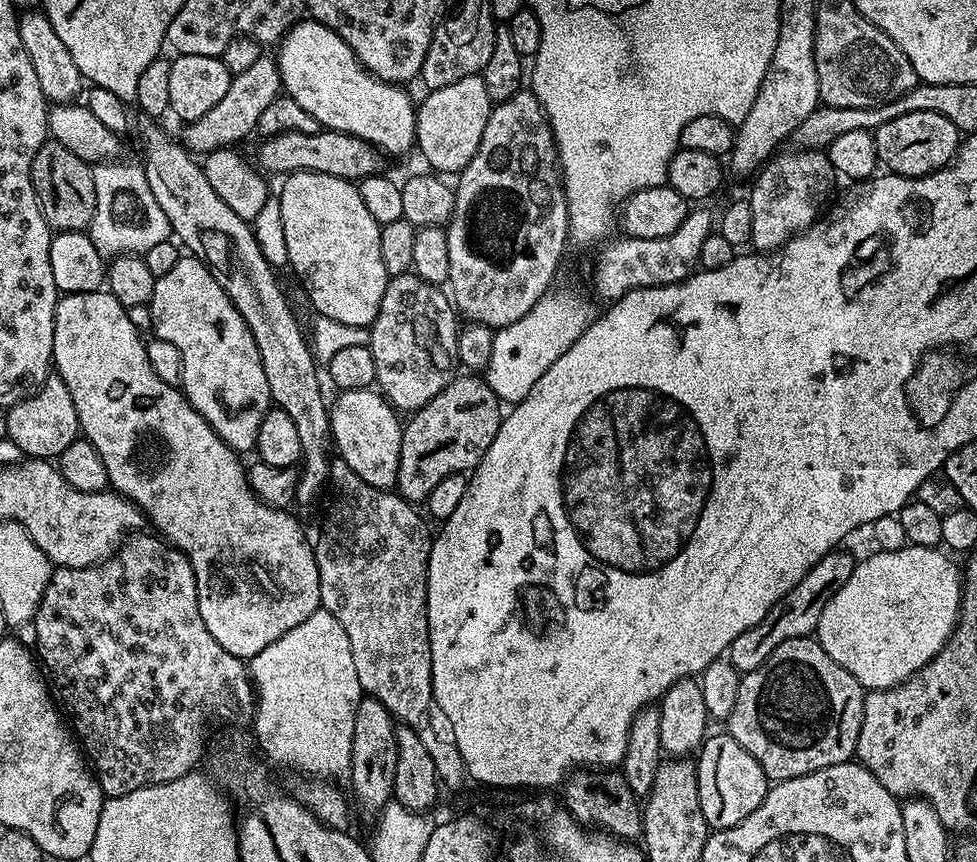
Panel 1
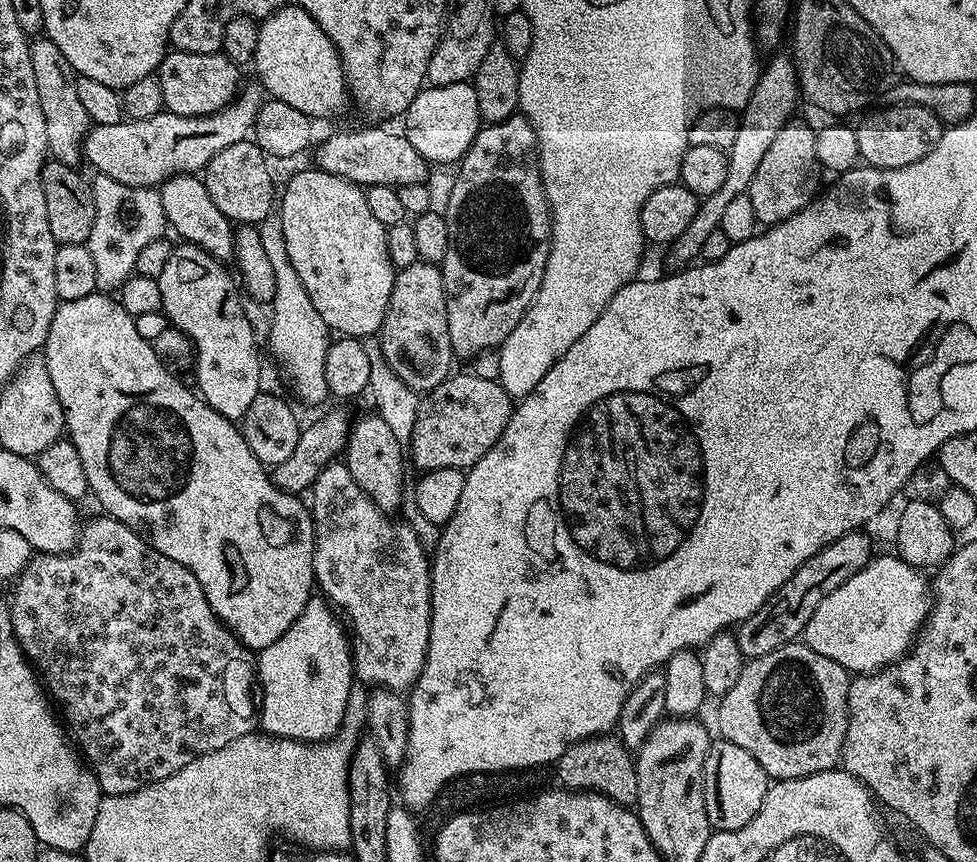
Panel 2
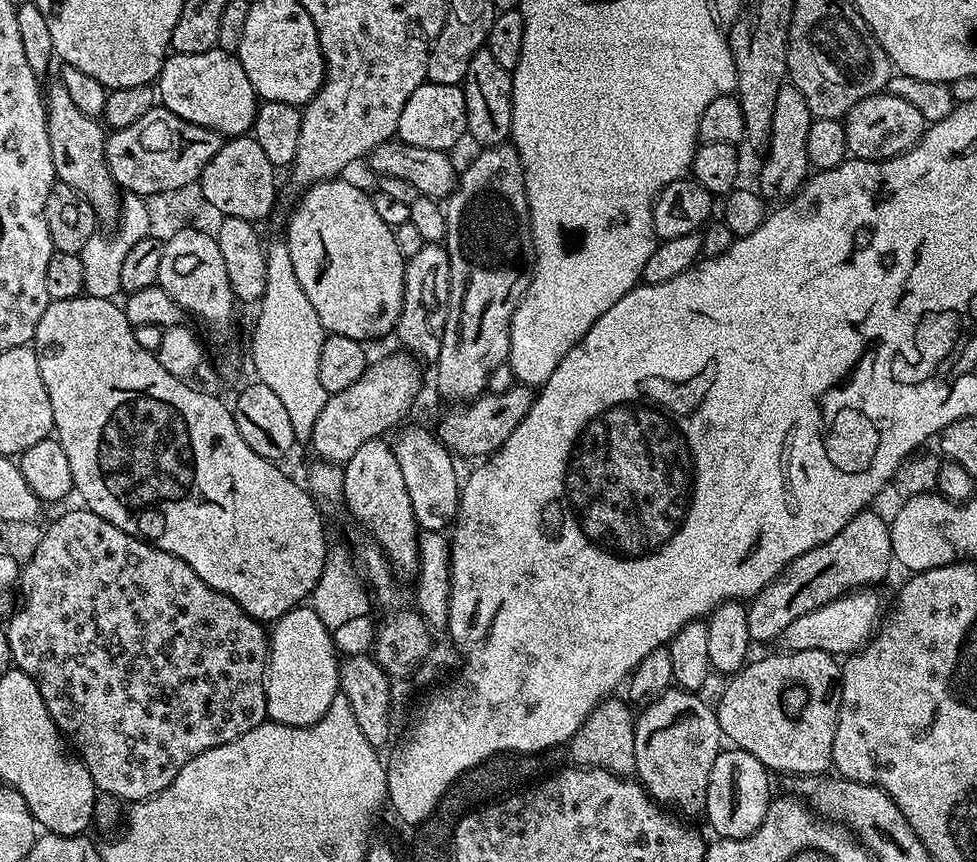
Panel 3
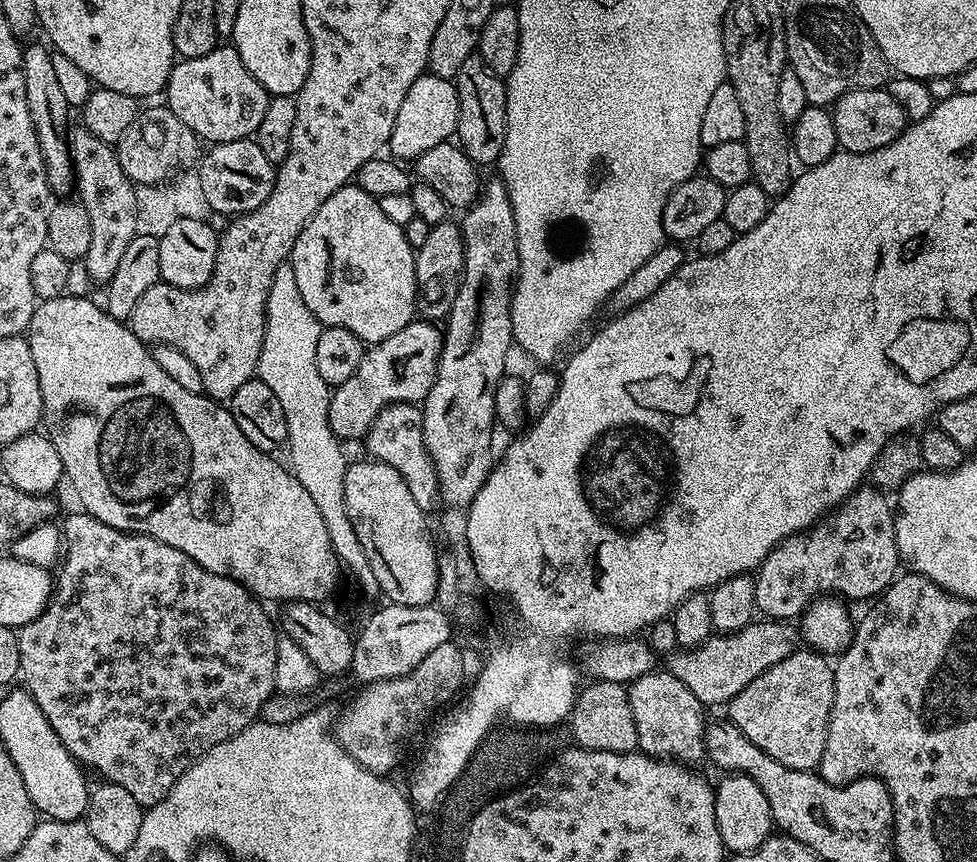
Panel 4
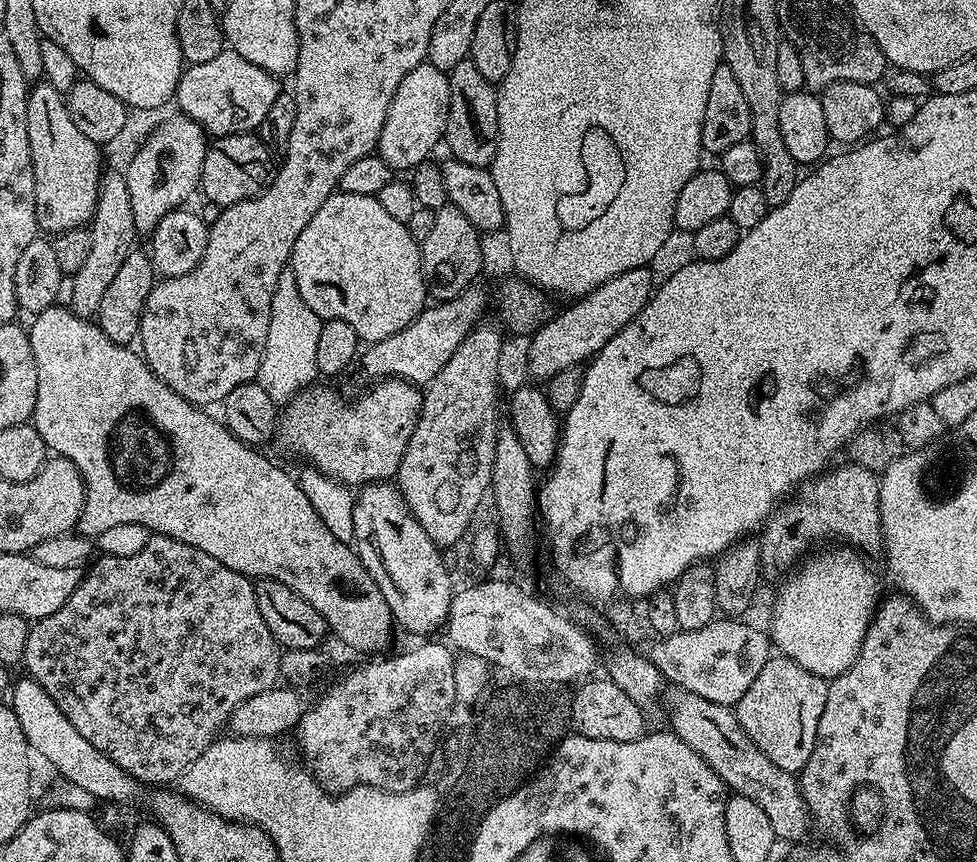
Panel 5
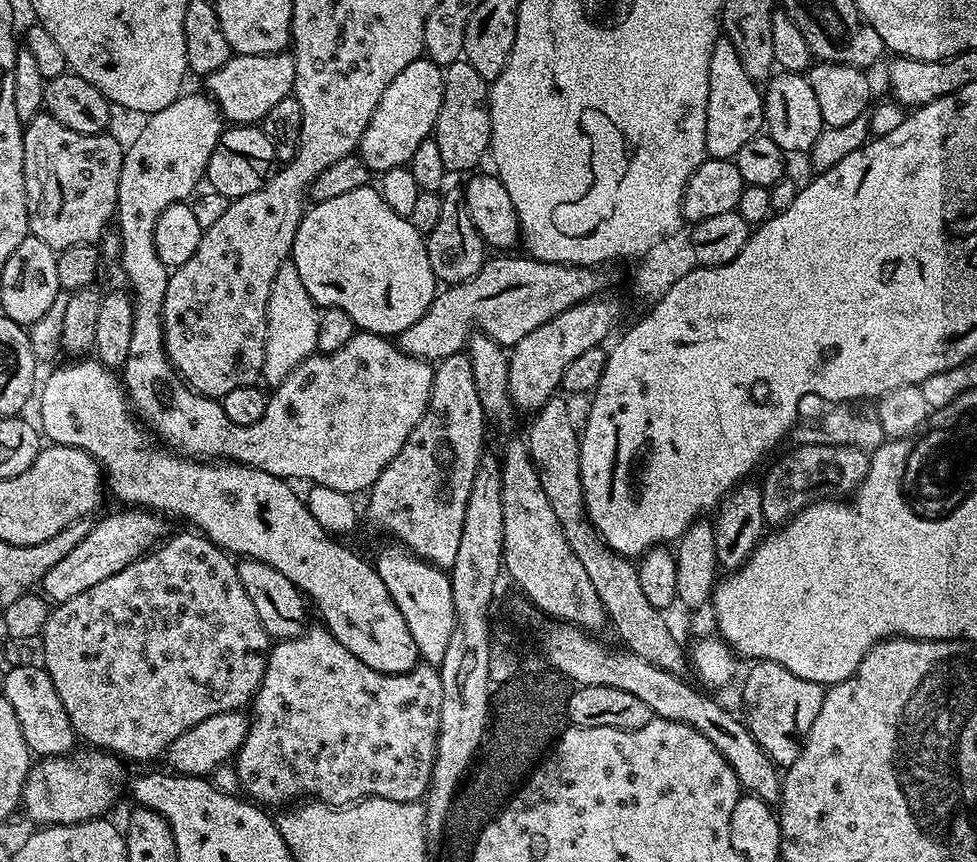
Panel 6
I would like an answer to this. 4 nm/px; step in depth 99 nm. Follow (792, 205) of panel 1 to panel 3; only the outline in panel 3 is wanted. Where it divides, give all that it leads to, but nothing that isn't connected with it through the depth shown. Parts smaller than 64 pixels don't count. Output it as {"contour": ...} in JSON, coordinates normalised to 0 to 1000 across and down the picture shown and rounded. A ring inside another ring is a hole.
{"contour":[[[803,95],[796,104],[796,115],[792,118],[792,137],[788,142],[790,154],[784,173],[786,182],[778,195],[776,222],[783,233],[801,234],[814,227],[827,208],[829,191],[825,179],[825,159],[829,155],[832,138],[829,123],[825,123],[825,114],[821,114],[821,104],[817,104],[810,95]]]}

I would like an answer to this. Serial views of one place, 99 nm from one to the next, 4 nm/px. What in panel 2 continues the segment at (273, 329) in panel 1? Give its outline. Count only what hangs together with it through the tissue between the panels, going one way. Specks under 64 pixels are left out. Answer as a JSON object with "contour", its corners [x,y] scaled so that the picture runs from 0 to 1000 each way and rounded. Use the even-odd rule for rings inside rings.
{"contour":[[[199,202],[180,203],[166,213],[162,222],[166,230],[168,254],[175,266],[176,263],[178,265],[179,269],[184,274],[183,277],[208,289],[223,303],[231,304],[238,298],[241,270],[238,259],[231,254],[230,249],[216,233],[214,222],[211,220],[208,208]]]}

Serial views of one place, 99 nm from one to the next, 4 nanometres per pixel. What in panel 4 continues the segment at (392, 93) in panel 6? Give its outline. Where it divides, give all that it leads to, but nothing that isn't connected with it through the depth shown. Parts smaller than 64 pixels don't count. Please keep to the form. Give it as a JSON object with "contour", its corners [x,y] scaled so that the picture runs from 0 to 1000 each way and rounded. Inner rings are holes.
{"contour":[[[441,86],[429,88],[424,100],[420,100],[416,115],[407,128],[407,138],[403,140],[403,151],[395,168],[396,175],[406,187],[424,188],[436,179],[436,174],[462,164],[467,155],[468,142],[469,109],[466,96]]]}

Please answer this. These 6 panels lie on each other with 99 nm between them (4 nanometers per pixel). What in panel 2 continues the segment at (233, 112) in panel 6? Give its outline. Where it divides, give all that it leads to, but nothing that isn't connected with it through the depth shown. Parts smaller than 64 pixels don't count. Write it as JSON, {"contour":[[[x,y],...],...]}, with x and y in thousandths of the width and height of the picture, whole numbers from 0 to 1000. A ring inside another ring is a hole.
{"contour":[[[173,59],[162,80],[168,124],[173,130],[187,135],[219,132],[242,115],[242,108],[248,101],[246,84],[243,74],[235,72],[235,67],[225,60],[194,63]]]}

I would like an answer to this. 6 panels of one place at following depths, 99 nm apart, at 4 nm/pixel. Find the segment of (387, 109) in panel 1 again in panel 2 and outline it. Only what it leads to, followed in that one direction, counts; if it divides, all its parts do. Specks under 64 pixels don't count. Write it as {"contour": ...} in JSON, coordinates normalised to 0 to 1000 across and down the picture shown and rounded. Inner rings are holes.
{"contour":[[[302,2],[292,3],[291,8],[280,12],[274,19],[269,20],[269,22],[265,24],[265,30],[264,51],[260,58],[258,74],[260,75],[260,80],[262,79],[263,89],[261,88],[261,92],[277,115],[293,118],[295,122],[301,123],[301,128],[309,128],[309,132],[320,137],[327,137],[327,135],[342,135],[351,125],[352,119],[357,119],[358,108],[356,97],[352,94],[352,78],[348,71],[346,58],[342,53],[342,49],[338,49],[338,44],[334,44],[334,35],[330,35],[330,30],[325,30],[325,26],[321,26],[321,21],[317,21],[317,16],[313,16],[313,12],[309,12]]]}

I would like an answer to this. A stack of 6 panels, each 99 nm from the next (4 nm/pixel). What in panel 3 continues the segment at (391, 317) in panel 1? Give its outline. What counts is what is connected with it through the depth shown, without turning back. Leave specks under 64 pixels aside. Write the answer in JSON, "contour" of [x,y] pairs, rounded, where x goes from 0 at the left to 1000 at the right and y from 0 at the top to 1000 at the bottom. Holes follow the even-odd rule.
{"contour":[[[435,281],[428,295],[417,298],[414,307],[414,349],[403,390],[415,399],[410,400],[424,411],[427,419],[444,420],[448,415],[456,378],[462,321],[461,299],[453,282]]]}

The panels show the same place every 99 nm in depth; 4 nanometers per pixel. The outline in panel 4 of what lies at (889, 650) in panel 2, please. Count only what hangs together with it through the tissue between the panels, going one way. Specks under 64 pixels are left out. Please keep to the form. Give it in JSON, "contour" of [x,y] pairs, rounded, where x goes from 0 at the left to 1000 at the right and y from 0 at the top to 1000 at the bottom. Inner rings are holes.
{"contour":[[[778,717],[754,733],[730,735],[722,747],[707,754],[693,755],[687,762],[686,778],[708,802],[710,810],[714,810],[718,817],[741,819],[756,803],[764,800],[764,796],[768,796],[776,782],[788,777],[788,773],[796,773],[800,763],[809,763],[809,759],[813,759],[820,747],[821,739],[814,723]]]}

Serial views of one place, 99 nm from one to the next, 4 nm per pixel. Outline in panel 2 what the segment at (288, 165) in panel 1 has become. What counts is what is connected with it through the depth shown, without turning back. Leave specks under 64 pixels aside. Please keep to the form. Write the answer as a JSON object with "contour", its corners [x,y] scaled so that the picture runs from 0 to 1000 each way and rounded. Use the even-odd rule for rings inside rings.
{"contour":[[[377,146],[365,153],[344,153],[324,166],[322,194],[331,200],[354,206],[376,220],[379,216],[399,216],[406,219],[411,213],[433,213],[439,206],[440,191],[420,169],[420,165],[408,152],[400,153],[397,146]]]}

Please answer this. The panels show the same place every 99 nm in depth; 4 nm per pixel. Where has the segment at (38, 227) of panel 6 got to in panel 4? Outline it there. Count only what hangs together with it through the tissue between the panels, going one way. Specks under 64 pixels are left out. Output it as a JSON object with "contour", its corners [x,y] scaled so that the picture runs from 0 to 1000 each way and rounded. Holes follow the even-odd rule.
{"contour":[[[44,50],[33,51],[23,60],[23,86],[27,95],[27,123],[31,123],[31,142],[35,142],[35,155],[43,174],[43,188],[47,193],[49,217],[58,229],[66,230],[75,222],[78,198],[74,196],[74,180],[70,173],[72,126],[58,94],[53,60]]]}

